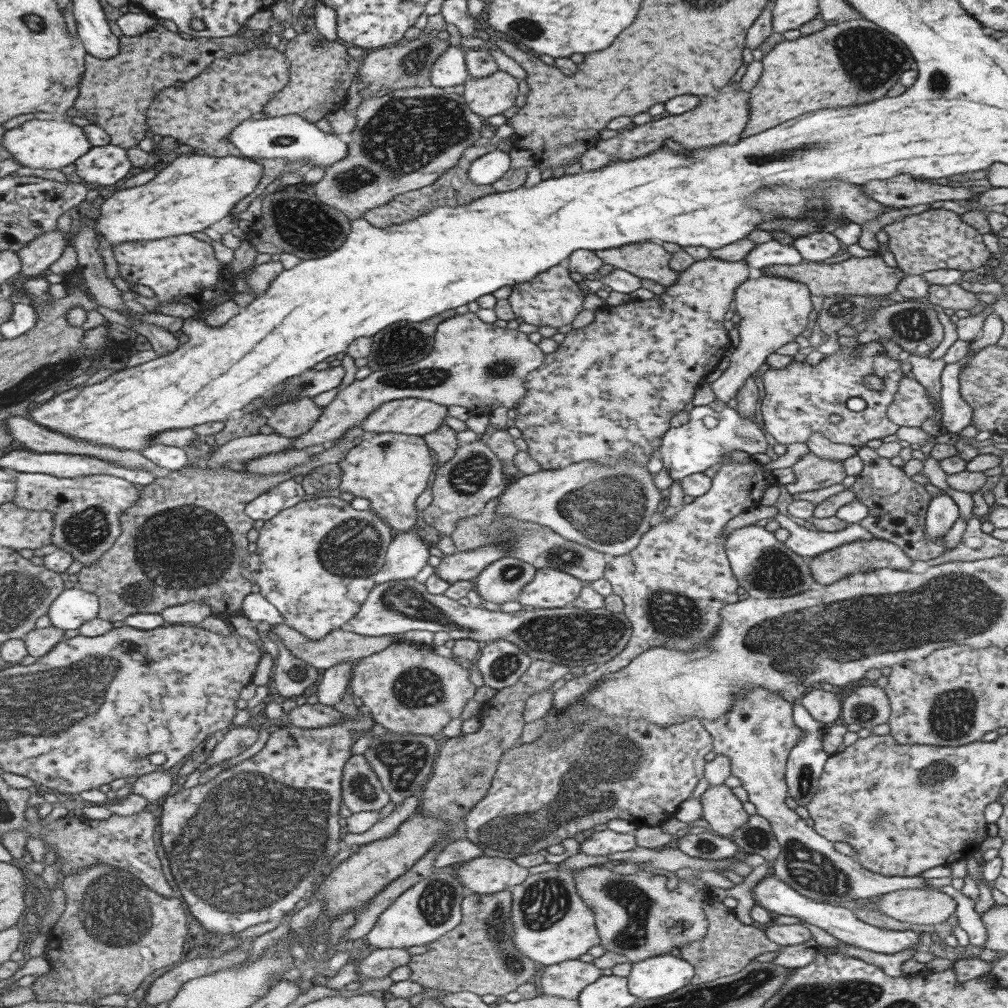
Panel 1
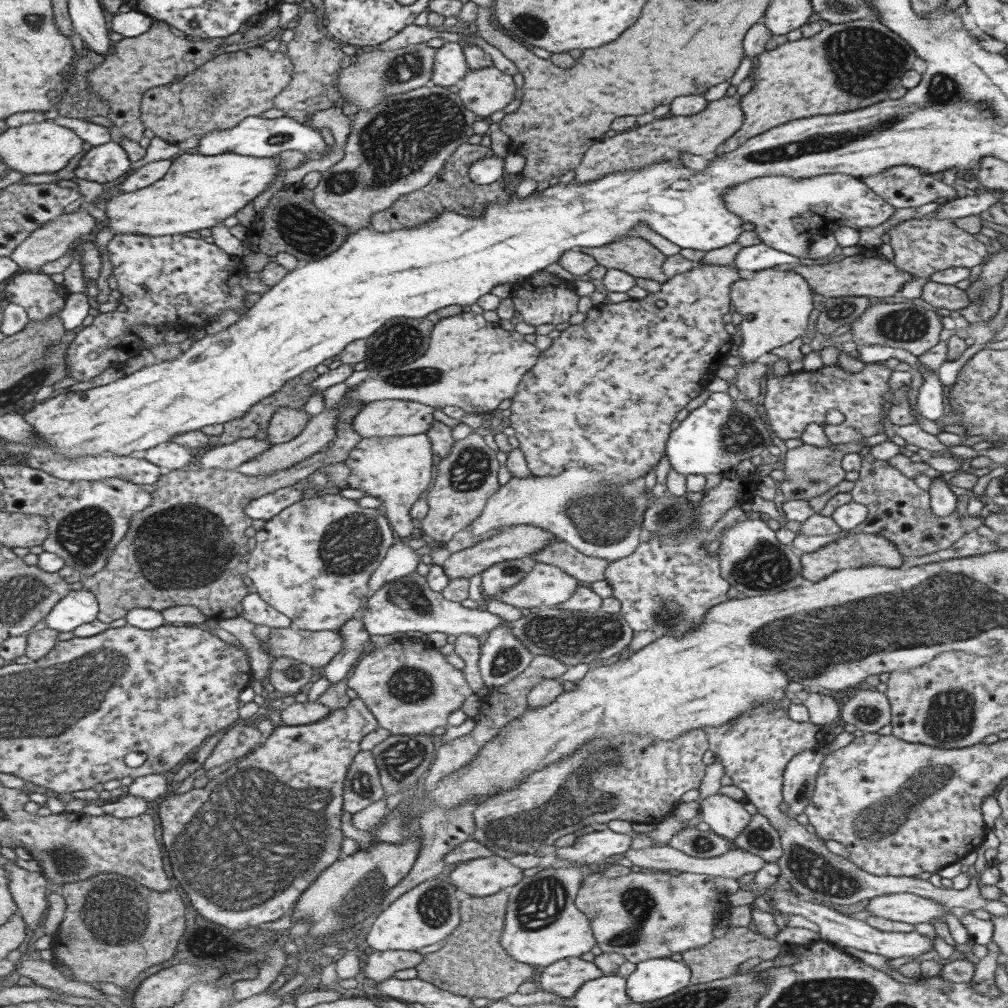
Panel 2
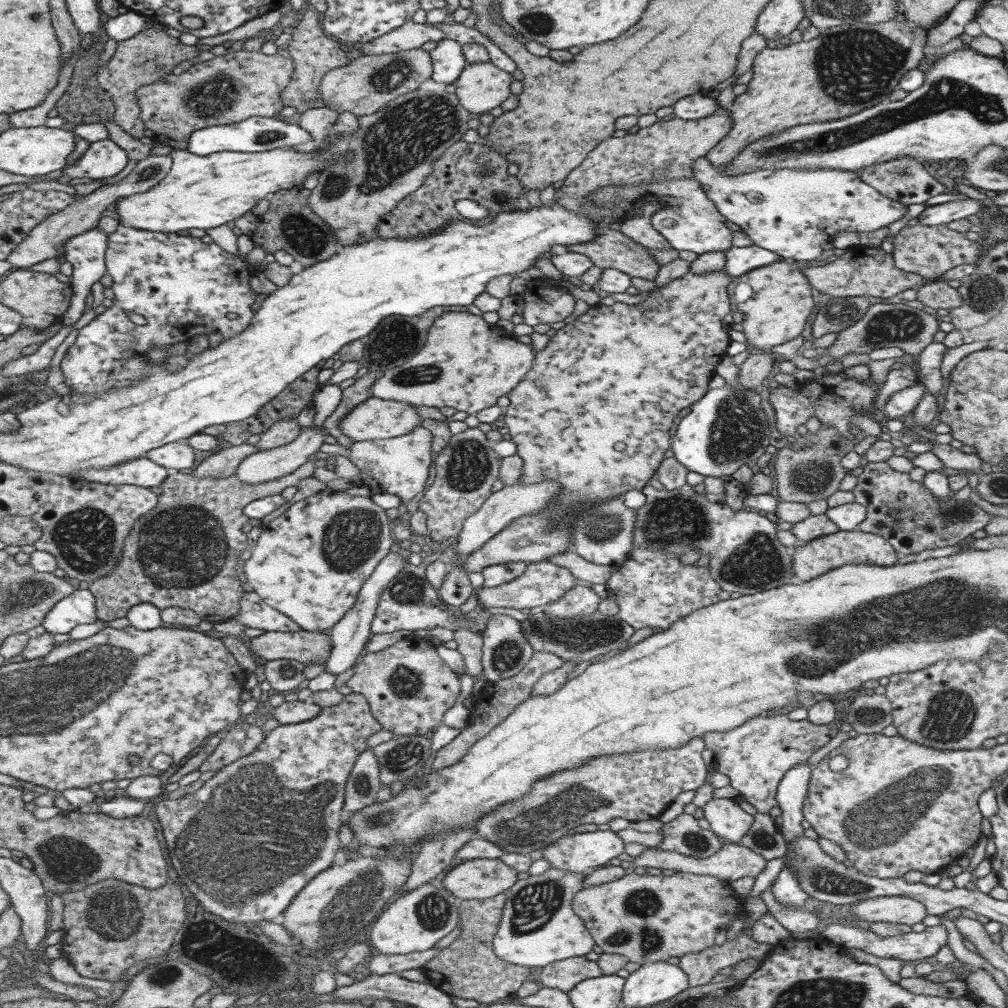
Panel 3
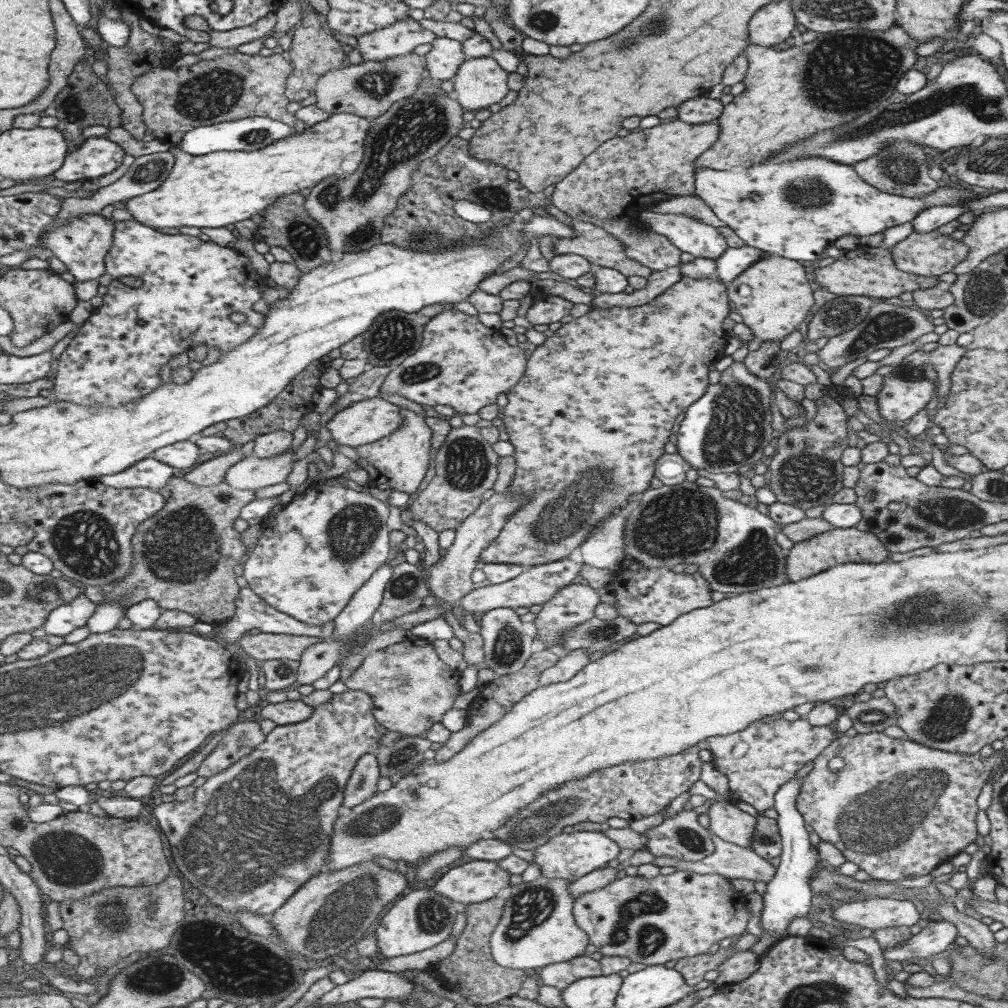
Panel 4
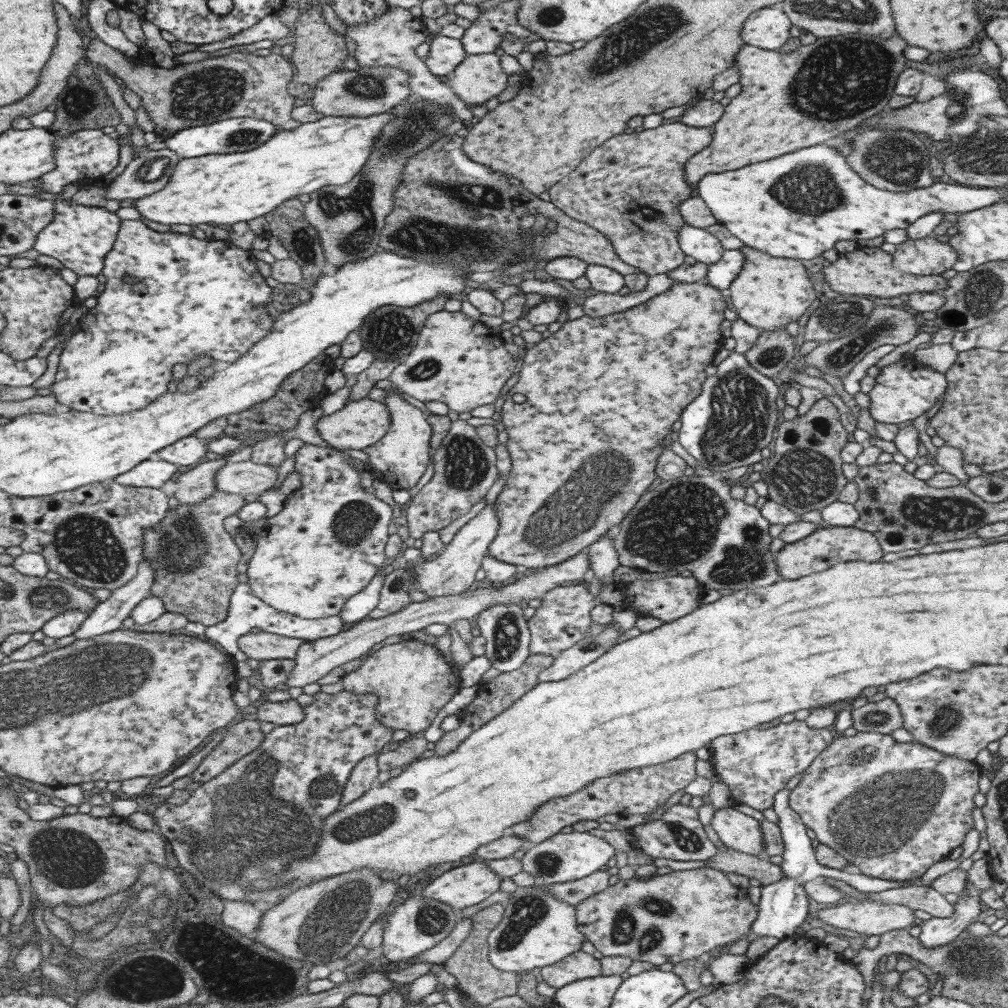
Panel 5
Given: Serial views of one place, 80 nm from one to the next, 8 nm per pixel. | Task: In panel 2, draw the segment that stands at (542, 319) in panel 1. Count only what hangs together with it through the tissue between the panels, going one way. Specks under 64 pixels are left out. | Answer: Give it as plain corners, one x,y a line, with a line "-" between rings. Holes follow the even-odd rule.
543,270
518,282
511,290
511,298
514,309
519,312
519,320
533,327
538,324
555,325
567,322
569,316
577,311
579,298
571,286
571,281
559,279

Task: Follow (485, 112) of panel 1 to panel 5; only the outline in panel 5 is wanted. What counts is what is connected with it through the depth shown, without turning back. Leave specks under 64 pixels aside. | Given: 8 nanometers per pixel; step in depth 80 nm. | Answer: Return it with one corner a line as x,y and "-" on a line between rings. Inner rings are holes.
495,53
467,55
447,75
447,84
467,105
474,106
496,97
507,86
507,75
502,71
500,58

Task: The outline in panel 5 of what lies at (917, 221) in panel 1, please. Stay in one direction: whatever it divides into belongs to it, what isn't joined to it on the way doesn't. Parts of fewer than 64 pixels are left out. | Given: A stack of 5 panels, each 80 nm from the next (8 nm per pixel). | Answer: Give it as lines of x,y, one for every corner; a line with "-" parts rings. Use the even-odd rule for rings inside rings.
930,234
917,240
906,240
895,245
893,268
907,275
939,275
952,268
957,253
948,242
940,242

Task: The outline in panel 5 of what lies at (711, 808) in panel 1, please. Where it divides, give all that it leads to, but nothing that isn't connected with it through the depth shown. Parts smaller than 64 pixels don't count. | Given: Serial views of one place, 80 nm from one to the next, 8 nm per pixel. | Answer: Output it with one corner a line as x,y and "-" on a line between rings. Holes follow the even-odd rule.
728,806
714,809
710,826
727,848
745,855
763,857
764,838
759,821

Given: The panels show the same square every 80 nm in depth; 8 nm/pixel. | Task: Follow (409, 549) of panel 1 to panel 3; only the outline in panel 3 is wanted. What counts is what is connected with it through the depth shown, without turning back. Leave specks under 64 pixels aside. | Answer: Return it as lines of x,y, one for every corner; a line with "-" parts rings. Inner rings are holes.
388,552
388,555
380,560
379,566
368,576
367,582
361,587
359,602
348,613
345,613
344,618
337,622
336,626
332,629
330,638
332,639
333,648
331,658
327,662
327,672
331,672
337,676
338,674
343,674
345,670
357,666
360,658
363,656
363,647
371,635
370,622
375,615
379,597
387,586
387,583
398,575
398,572
405,563
408,562
398,552

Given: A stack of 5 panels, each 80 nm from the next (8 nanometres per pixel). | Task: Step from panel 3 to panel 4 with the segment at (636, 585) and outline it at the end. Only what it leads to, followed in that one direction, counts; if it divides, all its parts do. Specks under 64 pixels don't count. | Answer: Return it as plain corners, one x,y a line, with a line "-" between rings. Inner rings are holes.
626,560
619,569
615,570
614,577
609,582
607,590
615,594
617,614
626,618
635,626
642,622
657,622
666,625
679,615
696,608
709,606
712,601
707,581
696,571
684,575
669,571
668,566
647,567
640,560

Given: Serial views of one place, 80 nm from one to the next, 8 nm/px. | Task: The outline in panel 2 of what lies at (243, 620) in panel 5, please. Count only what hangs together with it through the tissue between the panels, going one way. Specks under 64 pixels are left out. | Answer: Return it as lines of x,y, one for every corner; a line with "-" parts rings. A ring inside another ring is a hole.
249,593
244,600
244,611
242,617
259,626
274,628
294,627
289,616
279,612
271,606
259,593

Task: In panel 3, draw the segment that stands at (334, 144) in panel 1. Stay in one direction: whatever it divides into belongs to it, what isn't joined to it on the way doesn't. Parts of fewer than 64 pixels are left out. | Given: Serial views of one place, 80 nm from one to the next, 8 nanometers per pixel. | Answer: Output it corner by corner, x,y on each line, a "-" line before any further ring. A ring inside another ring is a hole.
252,116
232,125
210,126
195,131
188,142
189,152
199,156
209,156
214,152
265,152
281,147
309,148
311,133
299,123
291,124
277,118

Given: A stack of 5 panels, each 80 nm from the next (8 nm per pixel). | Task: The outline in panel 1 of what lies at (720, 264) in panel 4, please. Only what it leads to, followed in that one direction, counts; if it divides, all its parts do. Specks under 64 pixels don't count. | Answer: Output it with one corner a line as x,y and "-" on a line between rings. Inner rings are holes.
771,240
753,245
741,261
751,268
761,269
774,264
799,264
803,258
792,244
781,244

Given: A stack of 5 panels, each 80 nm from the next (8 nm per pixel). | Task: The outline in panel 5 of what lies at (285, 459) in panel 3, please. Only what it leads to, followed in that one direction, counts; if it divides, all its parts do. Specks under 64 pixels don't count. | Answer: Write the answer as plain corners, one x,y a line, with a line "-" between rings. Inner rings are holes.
253,461
227,463
215,477
217,490
229,494
260,494
277,482
278,466

